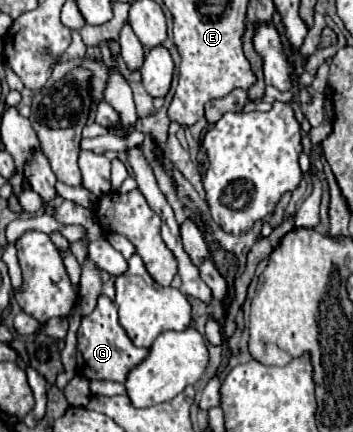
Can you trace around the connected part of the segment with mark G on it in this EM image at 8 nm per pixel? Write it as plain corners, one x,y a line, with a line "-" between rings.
100,295
96,309
82,319
80,329
78,329
78,347
76,347
76,363
78,363
76,371
78,371
78,375
82,375
90,381
106,379
106,381
124,383
126,375
140,361
144,361
148,353
150,353
148,349
140,349
130,341
124,327
118,323
116,305
106,295

